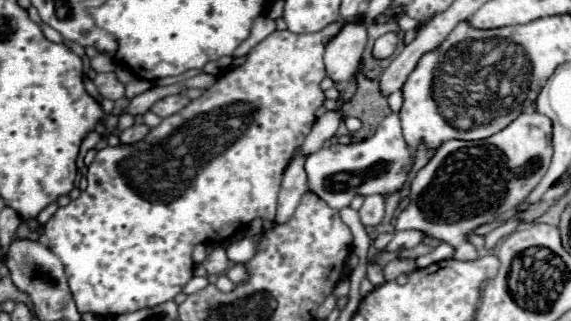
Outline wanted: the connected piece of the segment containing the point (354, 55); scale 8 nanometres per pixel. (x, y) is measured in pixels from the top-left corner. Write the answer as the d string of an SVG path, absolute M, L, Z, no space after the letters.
M362 19L346 21L336 37L332 37L326 45L326 75L334 83L346 83L358 67L362 59L364 47L368 41L366 23Z

